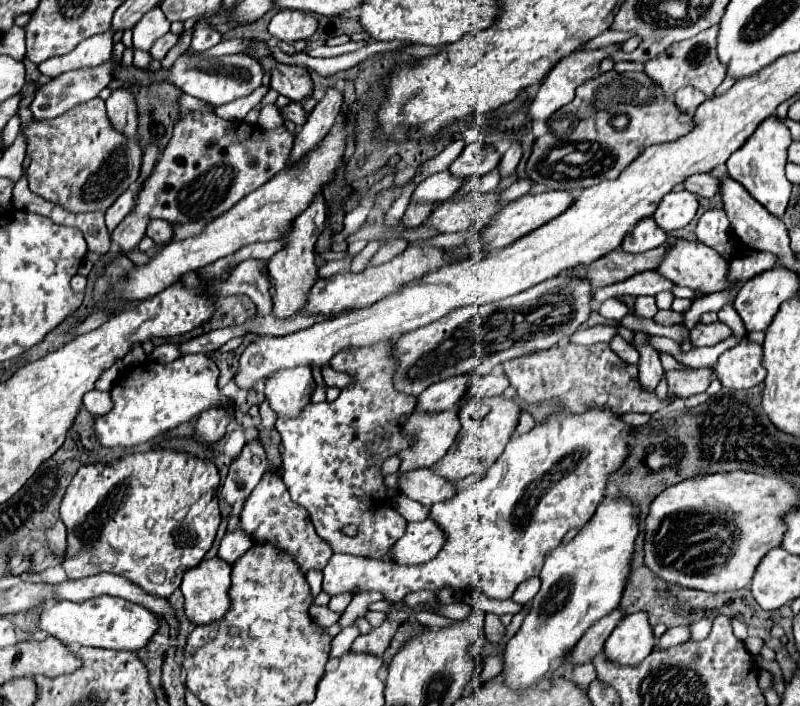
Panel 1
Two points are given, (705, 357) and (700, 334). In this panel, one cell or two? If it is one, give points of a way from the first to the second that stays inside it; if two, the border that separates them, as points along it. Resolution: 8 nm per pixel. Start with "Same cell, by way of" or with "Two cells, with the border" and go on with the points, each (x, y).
Two cells, with the border (692, 347), (715, 346), (715, 344), (718, 344), (719, 342), (728, 339), (728, 337), (732, 335)

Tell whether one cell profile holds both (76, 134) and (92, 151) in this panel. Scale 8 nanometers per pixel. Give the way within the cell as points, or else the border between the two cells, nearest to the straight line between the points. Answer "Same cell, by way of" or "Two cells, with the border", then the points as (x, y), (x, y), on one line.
Same cell, by way of (84, 140), (89, 151)

